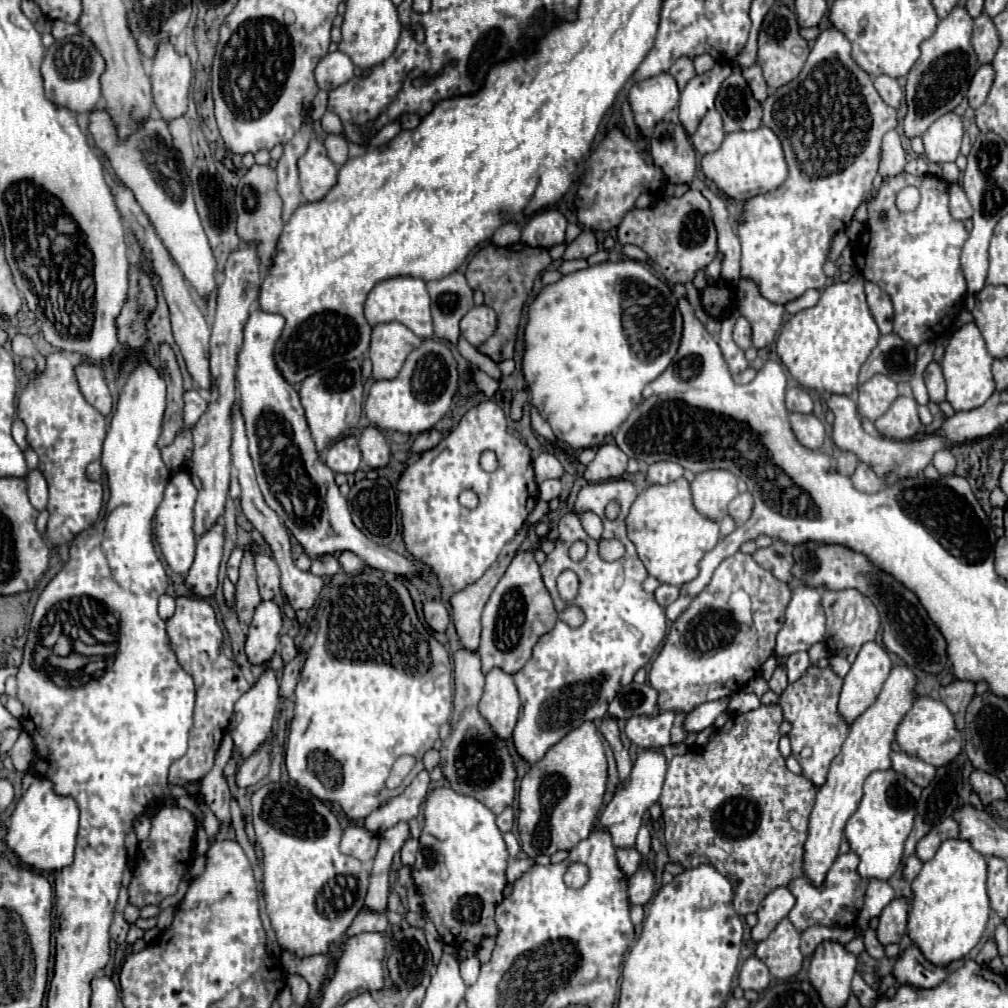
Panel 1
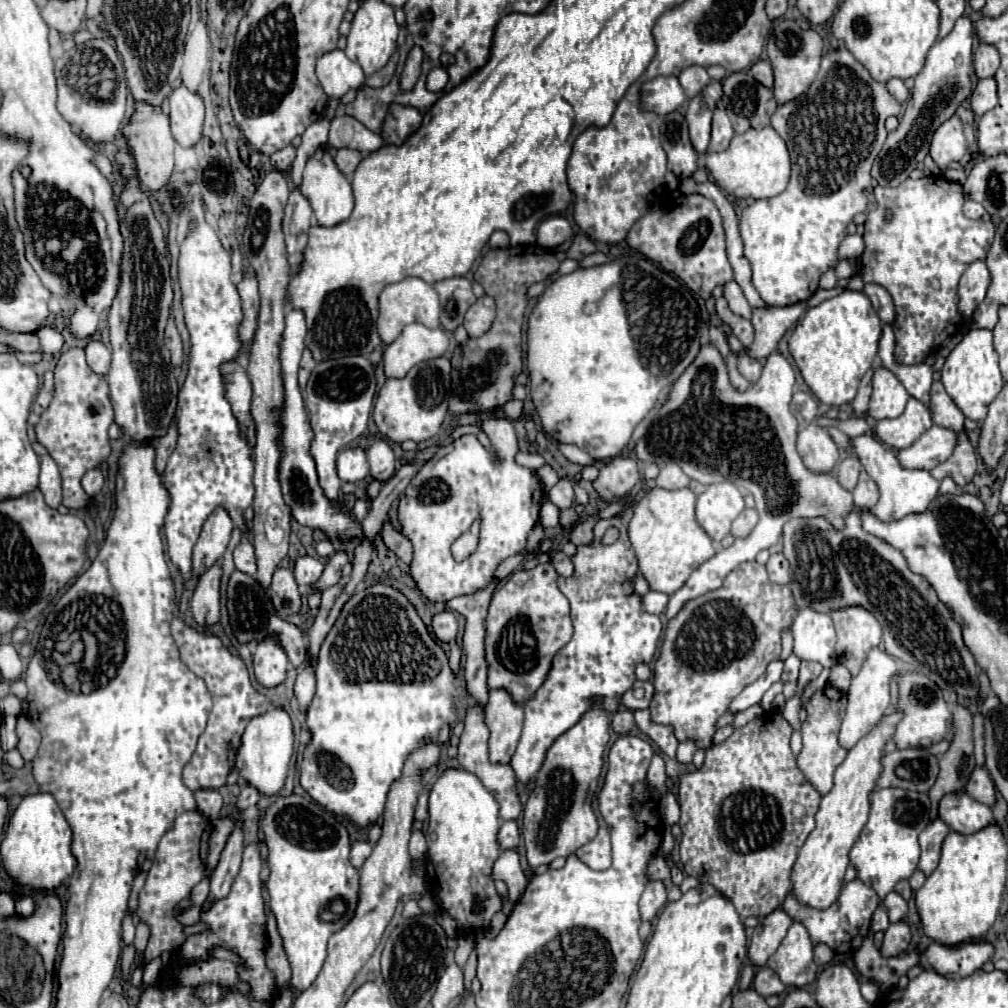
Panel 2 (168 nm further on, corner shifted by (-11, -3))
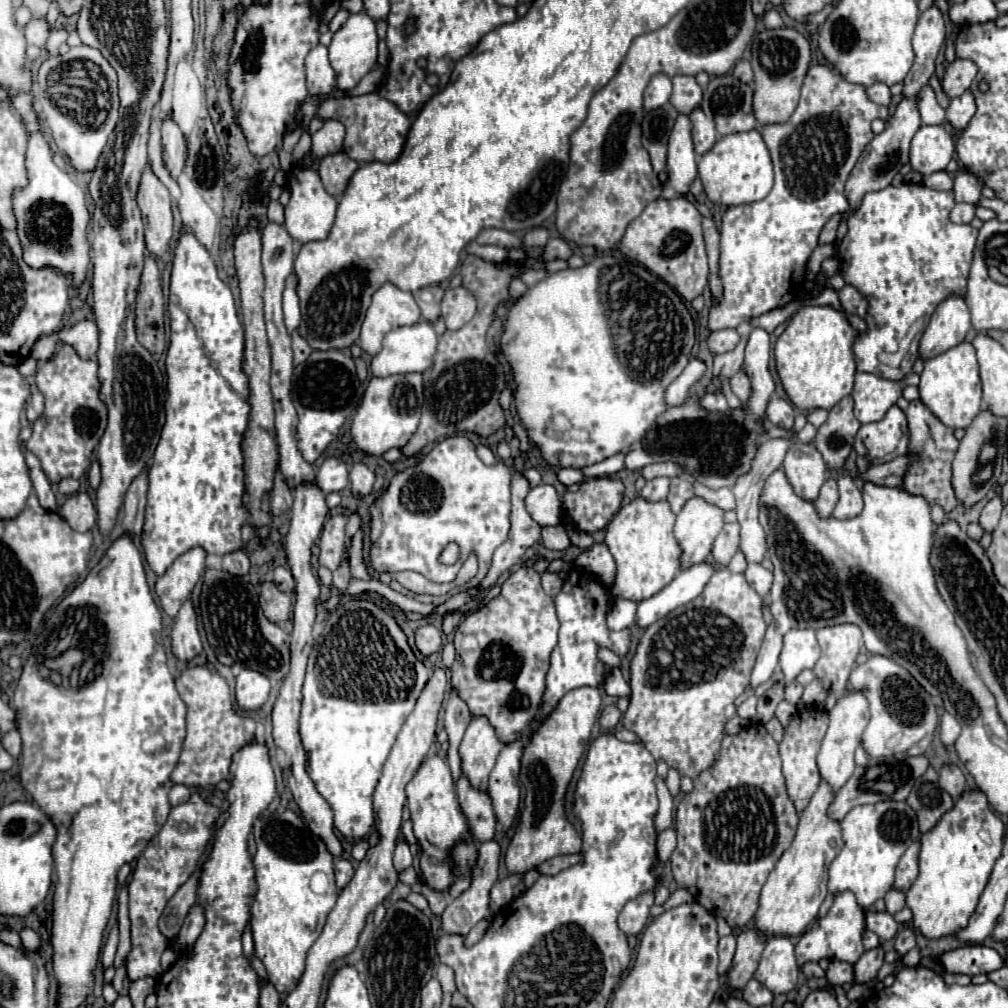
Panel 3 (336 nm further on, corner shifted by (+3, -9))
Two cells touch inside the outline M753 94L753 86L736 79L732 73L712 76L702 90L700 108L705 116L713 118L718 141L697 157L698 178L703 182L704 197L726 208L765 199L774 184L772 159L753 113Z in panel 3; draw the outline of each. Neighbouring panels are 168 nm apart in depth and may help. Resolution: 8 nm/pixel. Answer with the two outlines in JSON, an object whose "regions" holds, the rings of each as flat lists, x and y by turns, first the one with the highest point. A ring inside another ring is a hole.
{"regions":[[[732,73,712,76,702,90,700,108,713,118,718,136,757,128,752,108,754,88]],[[759,128,752,131,718,136,718,141,704,155,697,157,698,178,703,182,703,195,719,206,744,205,765,199,774,184,774,171,769,150]]]}

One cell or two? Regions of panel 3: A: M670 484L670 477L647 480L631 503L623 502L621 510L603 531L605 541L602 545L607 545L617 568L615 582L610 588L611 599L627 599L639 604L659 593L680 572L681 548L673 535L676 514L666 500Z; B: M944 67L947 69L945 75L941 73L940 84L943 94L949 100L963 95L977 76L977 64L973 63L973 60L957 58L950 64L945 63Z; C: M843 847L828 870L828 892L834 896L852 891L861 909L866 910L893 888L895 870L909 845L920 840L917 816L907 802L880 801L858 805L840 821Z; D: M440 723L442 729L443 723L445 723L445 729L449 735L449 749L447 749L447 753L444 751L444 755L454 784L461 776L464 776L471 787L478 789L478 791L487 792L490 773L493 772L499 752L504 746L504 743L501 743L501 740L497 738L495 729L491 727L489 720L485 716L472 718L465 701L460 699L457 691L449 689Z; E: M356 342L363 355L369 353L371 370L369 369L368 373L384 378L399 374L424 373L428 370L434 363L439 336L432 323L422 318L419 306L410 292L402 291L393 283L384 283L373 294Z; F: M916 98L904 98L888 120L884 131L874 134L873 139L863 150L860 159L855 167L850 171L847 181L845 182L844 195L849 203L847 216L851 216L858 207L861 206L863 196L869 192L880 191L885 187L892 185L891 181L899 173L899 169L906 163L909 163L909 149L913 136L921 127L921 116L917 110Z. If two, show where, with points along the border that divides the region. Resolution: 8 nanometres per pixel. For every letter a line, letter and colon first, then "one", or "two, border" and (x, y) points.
A: two, border (636, 495), (651, 501), (665, 500)
B: one
C: one
D: two, border (472, 718), (457, 748), (462, 775)
E: two, border (422, 319), (413, 324), (401, 325), (389, 330), (381, 341), (380, 351), (369, 357)
F: one

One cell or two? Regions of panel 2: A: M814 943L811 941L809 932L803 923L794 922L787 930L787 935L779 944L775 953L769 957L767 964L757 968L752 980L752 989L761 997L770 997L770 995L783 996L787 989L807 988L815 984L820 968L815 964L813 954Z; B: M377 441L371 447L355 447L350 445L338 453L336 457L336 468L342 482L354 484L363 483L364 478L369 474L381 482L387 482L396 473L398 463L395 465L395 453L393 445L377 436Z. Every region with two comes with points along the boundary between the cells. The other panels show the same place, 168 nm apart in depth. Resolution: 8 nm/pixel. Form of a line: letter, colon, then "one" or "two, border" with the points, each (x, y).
A: two, border (766, 965), (779, 977), (787, 988)
B: two, border (365, 447), (367, 461), (369, 474)

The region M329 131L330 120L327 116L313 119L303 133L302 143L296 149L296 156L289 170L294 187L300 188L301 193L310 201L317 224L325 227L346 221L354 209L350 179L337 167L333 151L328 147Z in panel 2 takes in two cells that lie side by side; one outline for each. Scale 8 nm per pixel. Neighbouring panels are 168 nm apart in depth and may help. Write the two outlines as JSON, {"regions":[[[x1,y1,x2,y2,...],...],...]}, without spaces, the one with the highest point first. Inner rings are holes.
{"regions":[[[327,116,313,119,312,124,306,127,302,136,302,143,296,149,296,156,289,170,289,173,293,176,294,187,300,188,305,164,313,153,321,147,328,147,329,131,330,120]],[[326,146,317,149,305,164,300,190,310,201,318,225,332,227,349,219,354,209,354,194,351,189,350,179,337,167,333,151]]]}

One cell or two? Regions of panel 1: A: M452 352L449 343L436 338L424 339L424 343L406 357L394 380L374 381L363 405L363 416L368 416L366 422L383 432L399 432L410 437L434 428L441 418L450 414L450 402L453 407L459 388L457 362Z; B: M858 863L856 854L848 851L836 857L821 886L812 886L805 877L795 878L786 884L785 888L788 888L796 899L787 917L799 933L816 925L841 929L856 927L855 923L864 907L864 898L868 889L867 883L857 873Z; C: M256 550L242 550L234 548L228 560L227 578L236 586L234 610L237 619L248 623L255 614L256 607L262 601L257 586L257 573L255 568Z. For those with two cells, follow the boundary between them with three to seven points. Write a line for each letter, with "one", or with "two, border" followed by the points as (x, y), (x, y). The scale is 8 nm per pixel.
A: one
B: one
C: two, border (243, 550), (238, 567), (238, 579), (235, 585)

